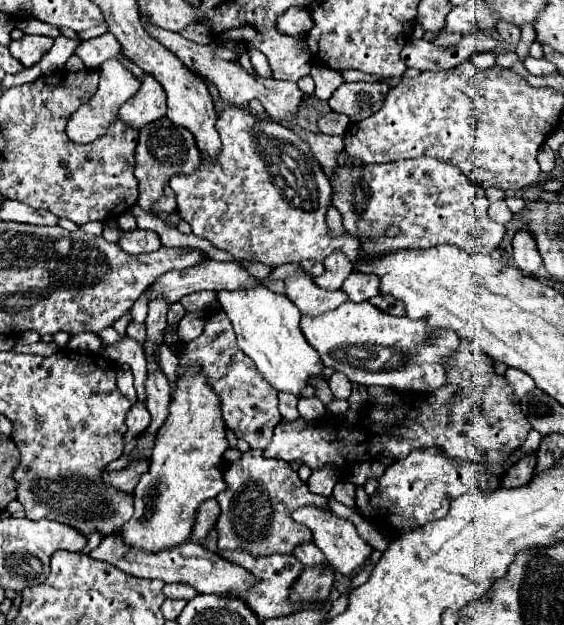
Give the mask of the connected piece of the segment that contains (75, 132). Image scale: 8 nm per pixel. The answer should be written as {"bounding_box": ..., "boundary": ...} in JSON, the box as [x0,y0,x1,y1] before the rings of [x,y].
{"bounding_box":[66,59,140,143],"boundary":[[[106,59],[100,67],[100,87],[96,91],[96,95],[84,103],[70,119],[66,125],[66,135],[76,141],[76,143],[92,143],[96,141],[100,135],[104,135],[104,131],[118,119],[118,109],[132,97],[136,95],[136,91],[140,89],[140,79],[128,71],[118,59]]]}

